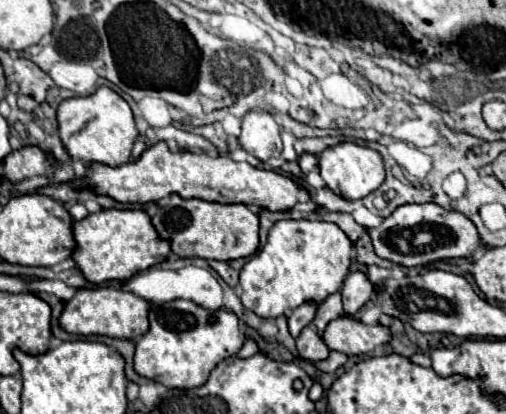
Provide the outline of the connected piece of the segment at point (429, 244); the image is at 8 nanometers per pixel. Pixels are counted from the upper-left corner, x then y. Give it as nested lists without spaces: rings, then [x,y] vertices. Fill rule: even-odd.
[[[425,203],[425,205],[403,205],[397,207],[389,217],[383,219],[383,223],[371,231],[371,239],[375,245],[375,253],[383,259],[389,259],[393,263],[405,265],[405,267],[417,267],[417,265],[427,265],[433,261],[441,261],[441,259],[457,259],[457,257],[469,257],[475,251],[481,249],[483,241],[481,235],[475,227],[475,223],[465,217],[459,211],[445,211],[443,207],[435,205],[435,203]],[[421,227],[431,227],[431,237],[433,241],[409,241],[401,237],[401,231],[405,229],[419,229]]]

